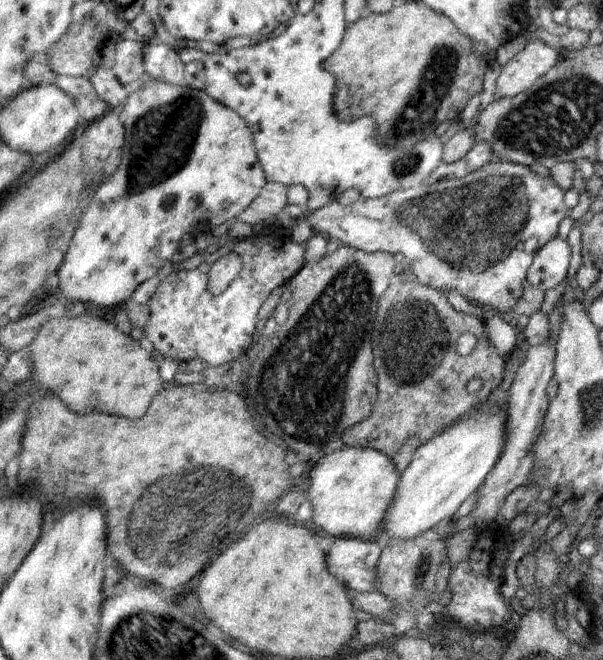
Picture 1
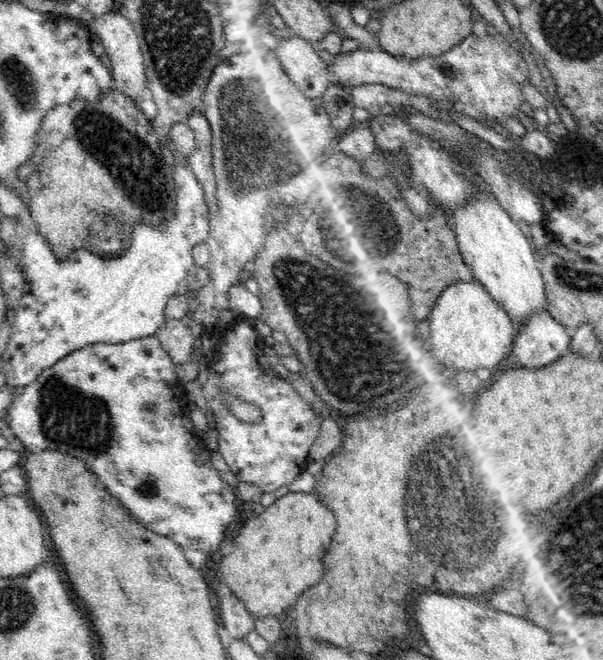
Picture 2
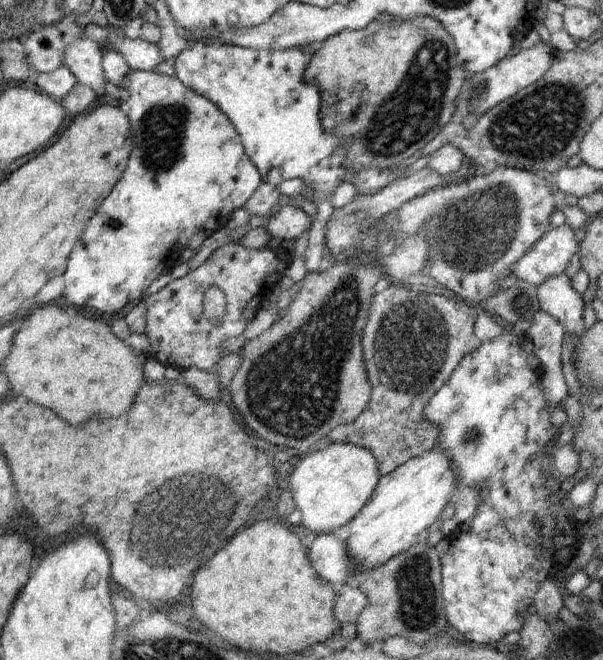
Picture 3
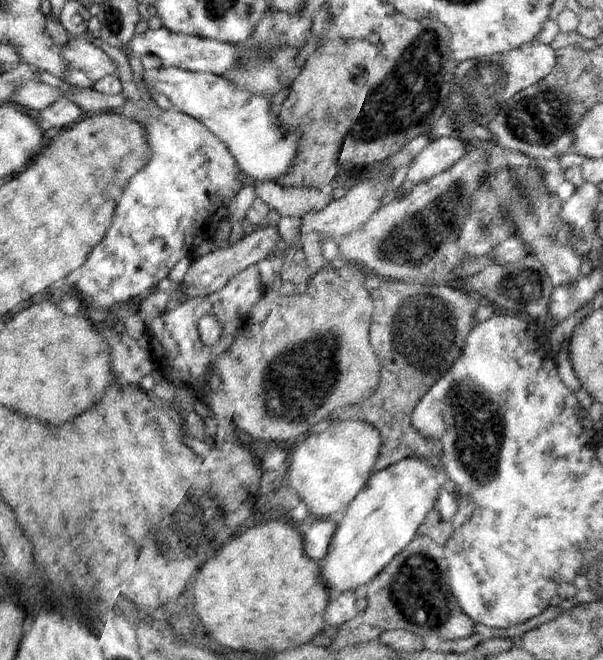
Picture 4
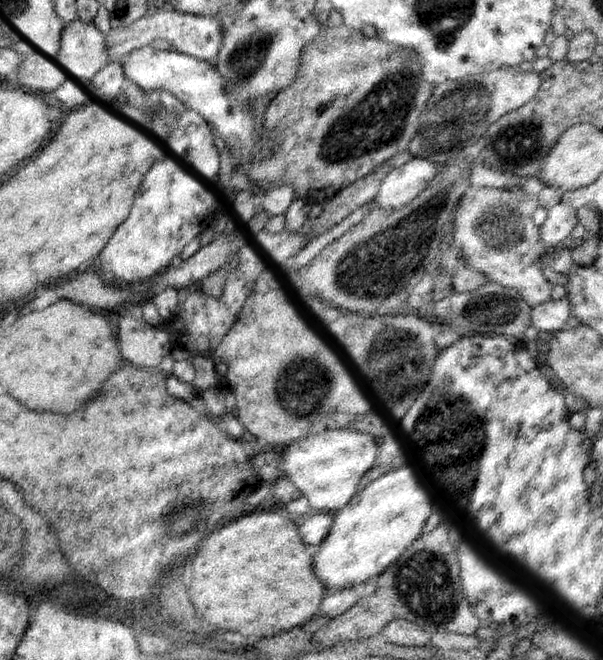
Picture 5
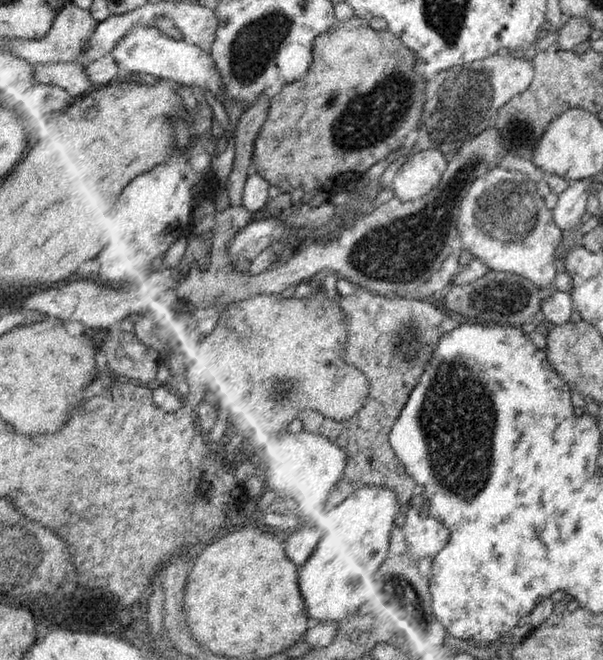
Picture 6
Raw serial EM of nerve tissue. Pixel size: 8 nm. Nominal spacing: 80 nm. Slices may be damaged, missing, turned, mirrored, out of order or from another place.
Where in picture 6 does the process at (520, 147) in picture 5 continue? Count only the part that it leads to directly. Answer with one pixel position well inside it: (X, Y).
(561, 81)

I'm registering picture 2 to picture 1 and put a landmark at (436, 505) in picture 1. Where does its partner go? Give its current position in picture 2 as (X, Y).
(514, 246)

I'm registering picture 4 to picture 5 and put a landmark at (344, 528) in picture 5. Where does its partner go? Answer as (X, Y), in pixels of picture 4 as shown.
(339, 534)

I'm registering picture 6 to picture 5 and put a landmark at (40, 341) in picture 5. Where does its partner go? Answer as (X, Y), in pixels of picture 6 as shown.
(30, 360)

